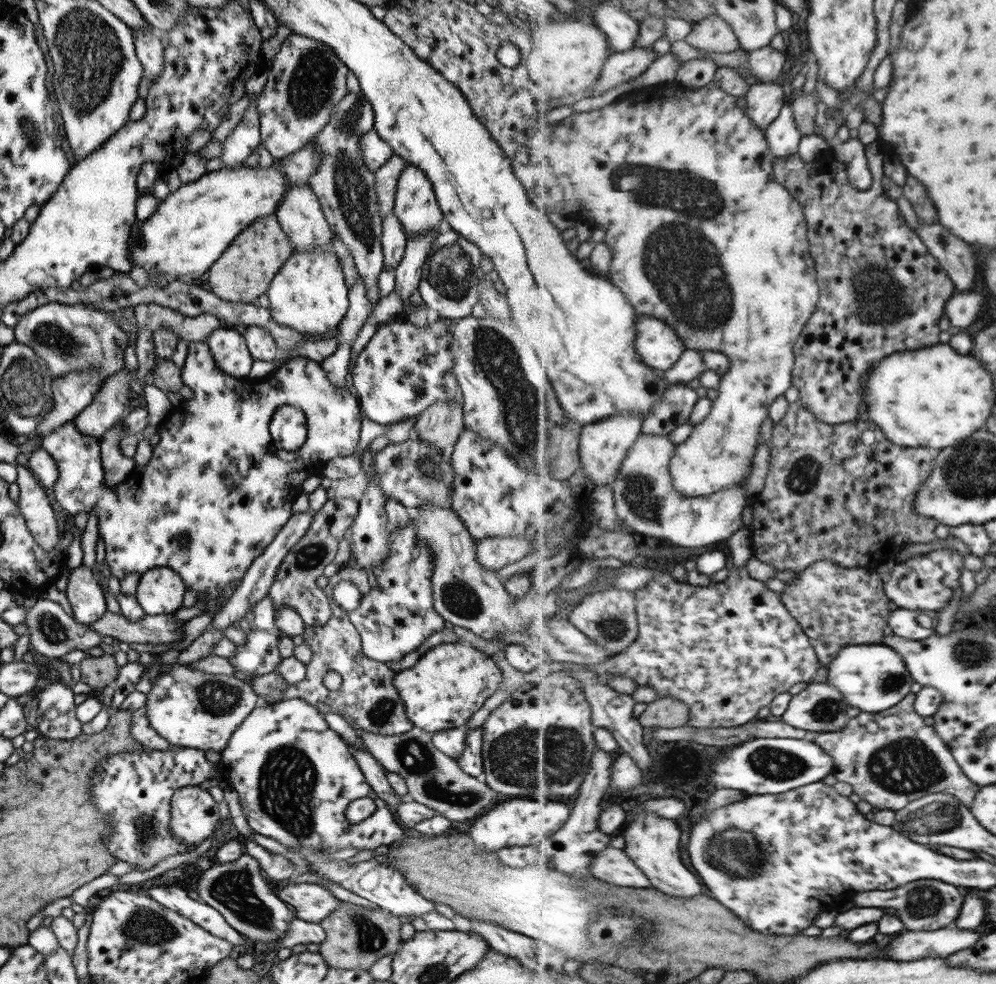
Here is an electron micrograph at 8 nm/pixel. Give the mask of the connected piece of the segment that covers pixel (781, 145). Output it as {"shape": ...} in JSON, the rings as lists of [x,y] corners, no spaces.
{"shape":[[[787,104],[775,122],[766,130],[769,146],[776,157],[788,157],[799,152],[803,133],[797,126],[793,108]]]}

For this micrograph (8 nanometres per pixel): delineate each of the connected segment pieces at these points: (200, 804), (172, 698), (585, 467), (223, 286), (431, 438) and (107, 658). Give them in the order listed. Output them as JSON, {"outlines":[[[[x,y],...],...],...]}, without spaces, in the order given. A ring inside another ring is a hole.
{"outlines":[[[[197,785],[177,788],[169,804],[168,832],[173,839],[197,847],[211,837],[219,820],[218,804]]],[[[174,664],[167,673],[157,675],[155,685],[147,693],[145,706],[150,726],[170,745],[221,753],[233,731],[255,708],[258,699],[249,684],[231,675],[207,674],[192,668],[190,664]]],[[[622,412],[614,414],[596,423],[582,426],[580,439],[580,457],[582,470],[596,485],[611,485],[617,478],[619,469],[629,454],[630,448],[635,444],[643,430],[644,417],[642,414]]],[[[273,213],[255,219],[248,224],[233,240],[231,244],[221,253],[221,256],[205,272],[204,280],[209,286],[209,291],[220,300],[239,303],[254,303],[257,298],[265,294],[270,280],[281,268],[281,265],[293,252],[293,246],[288,241],[287,235],[281,230]]],[[[460,396],[431,404],[415,417],[414,423],[416,439],[450,456],[464,428]]],[[[102,653],[100,656],[86,656],[80,661],[80,681],[93,689],[104,688],[116,678],[118,669],[113,655]]]]}

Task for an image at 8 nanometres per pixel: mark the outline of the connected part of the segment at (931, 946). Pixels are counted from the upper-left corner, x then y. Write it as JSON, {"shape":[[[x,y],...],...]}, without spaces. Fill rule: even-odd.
{"shape":[[[949,926],[935,932],[905,932],[889,944],[889,956],[893,960],[923,960],[923,958],[947,958],[955,952],[967,950],[979,942],[979,932]]]}

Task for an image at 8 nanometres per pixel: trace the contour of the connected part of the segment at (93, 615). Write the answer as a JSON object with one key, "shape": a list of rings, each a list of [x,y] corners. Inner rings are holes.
{"shape":[[[78,566],[68,574],[64,593],[74,620],[81,625],[90,625],[106,611],[101,586],[90,569]]]}

